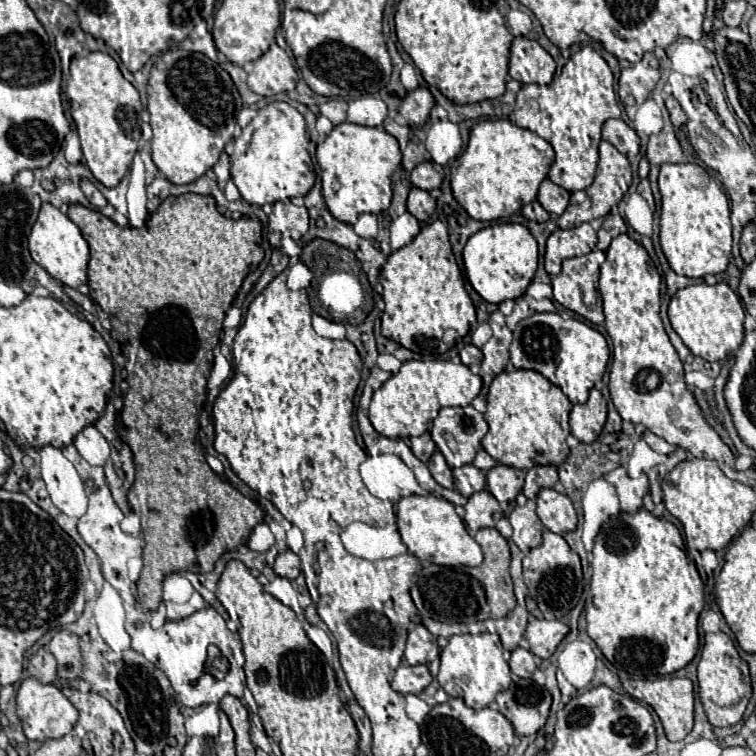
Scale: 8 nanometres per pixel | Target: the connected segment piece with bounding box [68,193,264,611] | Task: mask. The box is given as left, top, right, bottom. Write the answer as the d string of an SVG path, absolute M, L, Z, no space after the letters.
M184 193L180 197L168 197L146 221L146 227L118 227L112 219L108 219L106 215L102 215L96 209L88 209L84 205L70 205L68 209L68 217L80 227L84 239L90 245L90 269L88 269L88 285L90 285L90 297L102 307L102 311L110 313L110 321L112 327L116 331L116 341L120 343L122 351L124 347L130 347L136 351L134 357L128 357L126 363L126 381L128 381L128 391L124 395L124 409L120 411L120 419L126 425L126 443L130 445L132 453L134 453L134 465L136 465L136 481L130 487L128 493L128 501L132 511L141 519L142 531L144 531L144 569L140 573L138 579L138 595L140 595L140 605L156 611L160 601L162 601L162 577L170 575L174 571L194 571L194 573L208 573L214 569L214 563L218 561L218 557L226 551L234 551L240 545L246 545L252 529L264 521L264 511L258 503L254 503L252 499L244 497L238 489L234 489L232 485L228 485L226 481L222 481L206 463L206 455L198 437L198 415L202 411L202 403L206 397L206 379L210 375L212 369L212 361L214 361L214 347L220 343L220 333L222 333L222 319L228 311L228 307L232 305L232 299L236 295L236 291L240 289L244 277L250 273L250 269L256 269L258 263L264 259L264 249L262 249L262 223L260 219L252 219L252 217L244 217L244 219L230 219L224 217L218 209L216 209L216 201L210 195L196 195L196 193Z

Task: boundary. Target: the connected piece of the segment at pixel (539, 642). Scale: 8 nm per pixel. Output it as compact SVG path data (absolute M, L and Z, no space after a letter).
M532 619L526 627L524 637L530 643L530 651L540 657L540 659L548 659L554 649L558 647L558 643L566 637L568 633L568 625L562 621L546 621L546 619Z

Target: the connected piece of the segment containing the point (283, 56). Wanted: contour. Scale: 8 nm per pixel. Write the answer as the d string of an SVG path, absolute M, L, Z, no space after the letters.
M276 43L270 45L270 49L252 63L252 71L248 73L248 87L262 95L272 97L282 91L292 91L296 87L298 73L284 49L280 49Z

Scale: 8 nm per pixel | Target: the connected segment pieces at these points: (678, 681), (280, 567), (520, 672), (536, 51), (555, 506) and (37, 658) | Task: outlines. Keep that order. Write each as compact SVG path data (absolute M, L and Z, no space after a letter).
M658 677L654 681L644 681L644 679L624 679L622 687L628 695L632 695L638 701L644 701L650 705L656 715L662 721L662 727L666 731L666 737L670 741L682 741L694 723L694 687L692 681L686 677Z
M290 549L278 553L276 561L274 561L274 573L286 579L296 579L300 575L300 557L296 553L292 553Z
M516 647L512 651L512 657L510 657L508 665L510 665L512 673L516 673L518 677L530 677L532 671L536 669L536 657L528 649Z
M516 37L510 49L510 77L520 83L548 85L556 71L552 55L538 45L538 41Z
M540 489L536 495L536 513L546 529L564 535L574 531L578 525L578 515L572 501L554 489Z
M40 647L28 661L28 673L32 677L38 677L42 683L54 683L56 679L56 659L50 651Z

